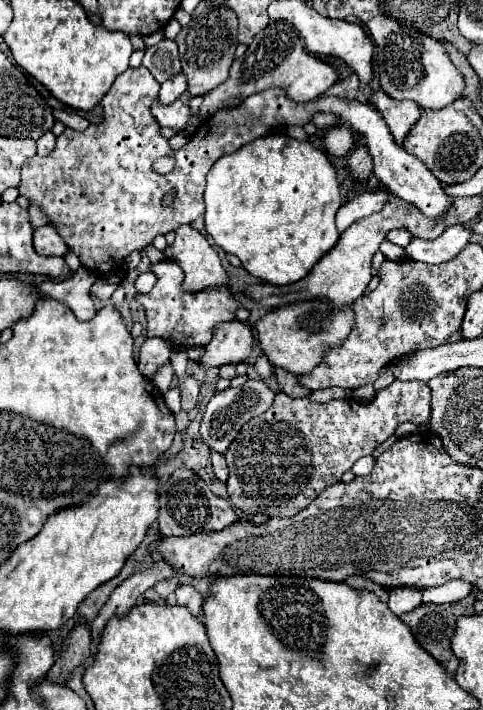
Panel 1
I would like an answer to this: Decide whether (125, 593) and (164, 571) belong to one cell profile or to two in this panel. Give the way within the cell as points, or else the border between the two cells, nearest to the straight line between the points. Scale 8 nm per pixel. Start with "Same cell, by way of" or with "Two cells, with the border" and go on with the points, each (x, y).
Same cell, by way of (133, 584)

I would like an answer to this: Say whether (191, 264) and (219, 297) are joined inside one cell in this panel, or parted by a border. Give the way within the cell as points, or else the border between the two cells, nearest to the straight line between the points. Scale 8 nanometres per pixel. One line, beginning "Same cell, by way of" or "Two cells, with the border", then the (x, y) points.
Two cells, with the border (165, 259), (175, 260), (179, 264), (179, 267), (184, 271), (185, 276), (183, 287), (188, 292), (199, 292), (211, 287), (229, 285)

